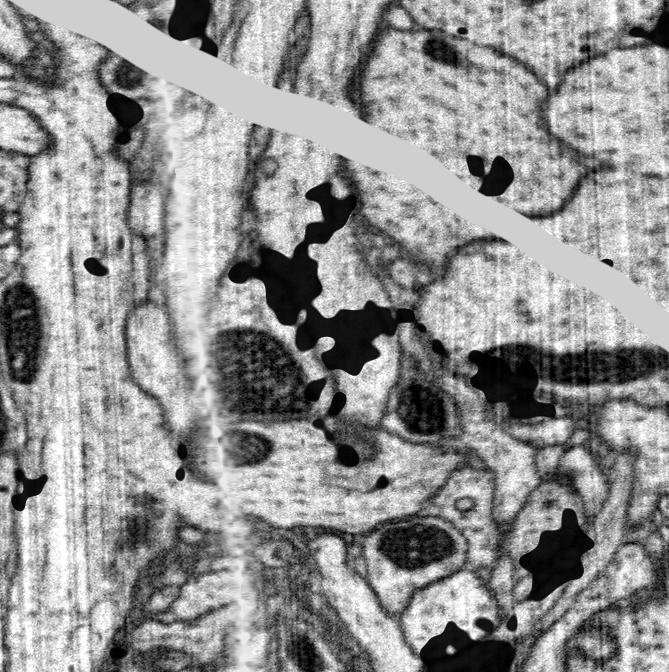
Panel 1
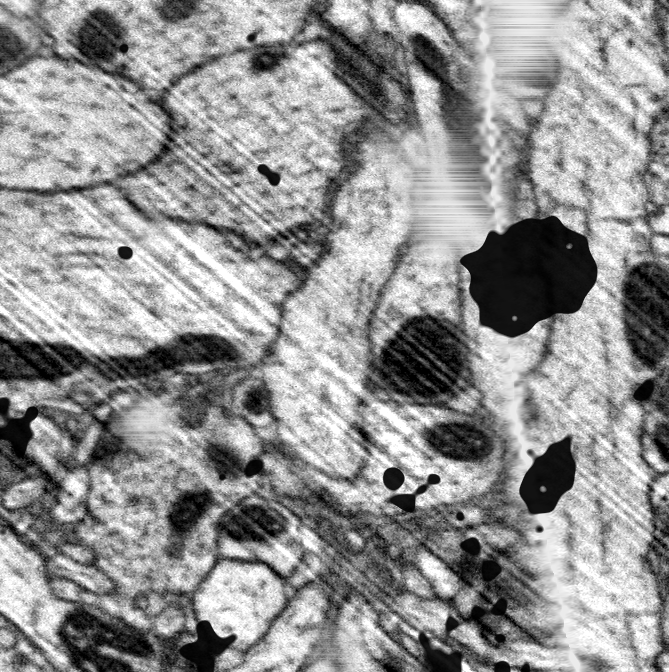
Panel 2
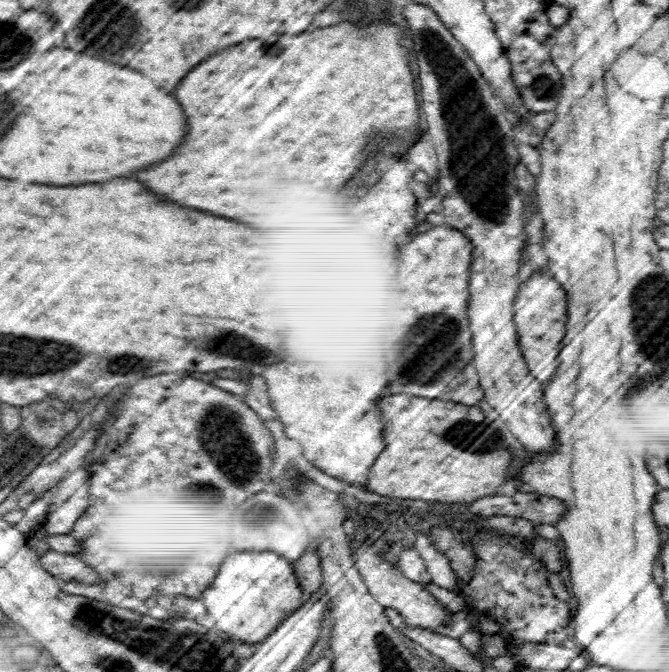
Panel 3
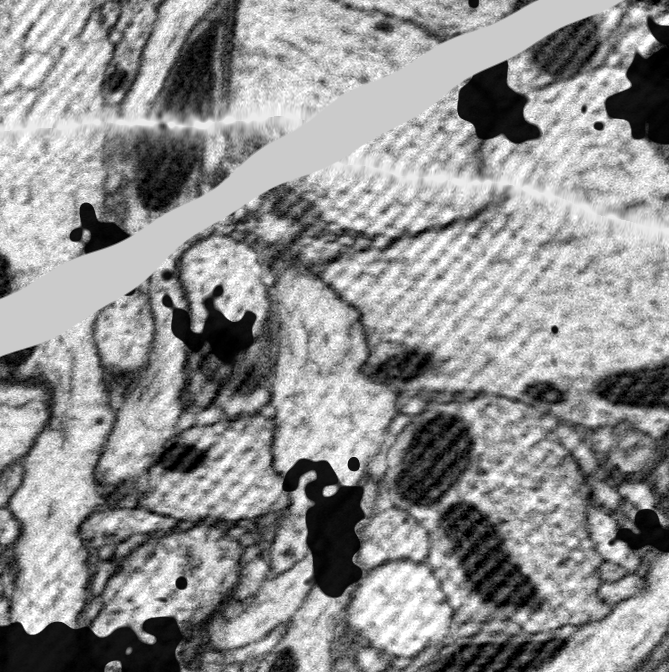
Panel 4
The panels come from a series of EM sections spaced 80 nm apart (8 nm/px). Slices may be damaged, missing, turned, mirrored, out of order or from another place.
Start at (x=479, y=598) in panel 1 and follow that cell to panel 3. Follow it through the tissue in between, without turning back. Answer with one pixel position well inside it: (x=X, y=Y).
(x=255, y=590)

